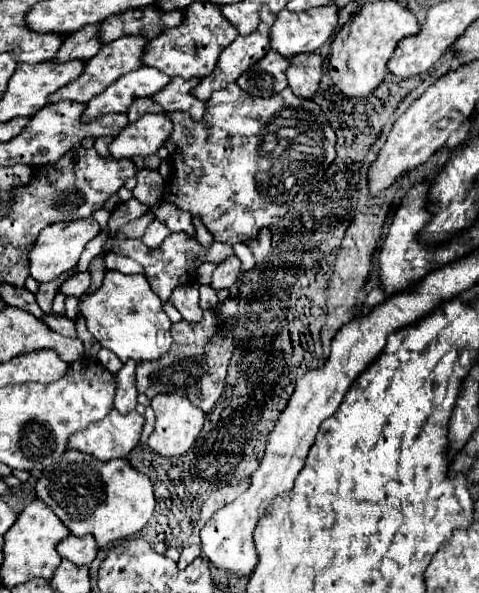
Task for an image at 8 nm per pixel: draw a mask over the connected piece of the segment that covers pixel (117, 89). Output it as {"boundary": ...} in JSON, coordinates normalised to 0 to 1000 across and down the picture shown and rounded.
{"boundary":[[[294,111],[290,118],[244,132],[244,138],[236,138],[236,145],[203,159],[203,165],[190,165],[190,172],[173,185],[169,202],[190,206],[194,199],[215,192],[265,192],[278,169],[319,162],[324,155],[344,148],[353,138],[357,132],[332,121],[328,115]]]}

